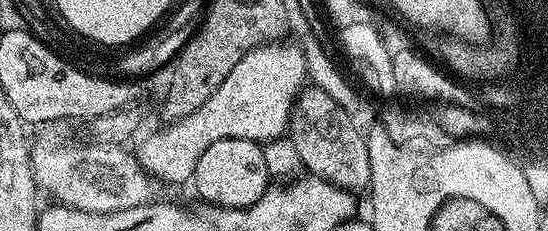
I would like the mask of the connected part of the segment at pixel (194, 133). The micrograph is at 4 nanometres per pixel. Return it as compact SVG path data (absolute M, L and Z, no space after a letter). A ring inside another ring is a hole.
M284 44L260 45L242 55L232 70L224 74L218 91L194 115L186 115L186 119L150 134L134 153L149 177L168 185L187 186L198 167L198 159L218 139L250 139L257 143L281 140L289 128L292 108L308 81L303 48L299 44Z

